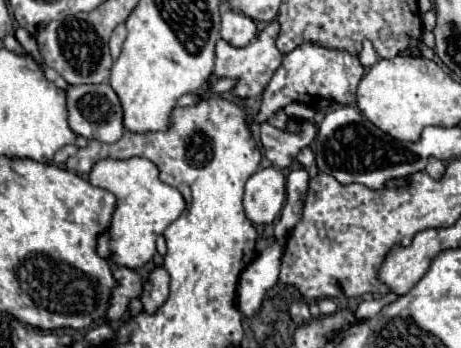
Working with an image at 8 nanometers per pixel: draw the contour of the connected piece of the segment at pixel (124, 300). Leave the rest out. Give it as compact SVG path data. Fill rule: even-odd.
M124 266L114 268L114 278L118 280L118 286L112 294L112 306L108 308L108 318L120 320L126 314L130 300L142 296L144 278L138 270L130 270L130 268L124 268Z

